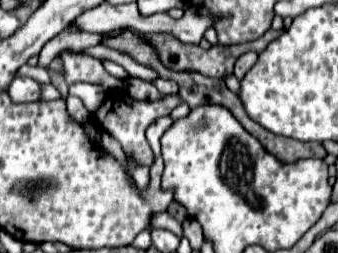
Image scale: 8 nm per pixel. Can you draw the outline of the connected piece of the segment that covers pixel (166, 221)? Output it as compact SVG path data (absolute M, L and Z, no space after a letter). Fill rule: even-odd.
M159 212L159 214L155 214L153 218L151 218L151 228L153 226L159 226L159 228L167 228L167 230L171 230L173 234L177 234L177 236L183 236L183 230L181 230L181 222L177 222L173 216L169 216L167 212Z

